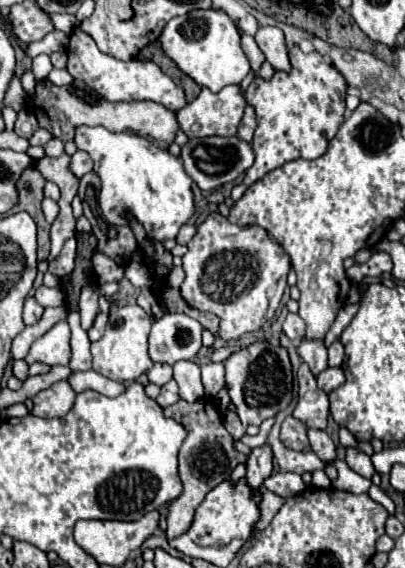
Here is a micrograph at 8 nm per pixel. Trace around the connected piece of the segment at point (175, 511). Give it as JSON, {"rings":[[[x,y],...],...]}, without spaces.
{"rings":[[[201,398],[193,403],[180,399],[177,403],[165,408],[164,414],[175,418],[187,430],[187,438],[183,440],[181,450],[179,450],[179,478],[183,484],[183,492],[177,500],[173,500],[169,504],[169,514],[167,514],[167,538],[175,538],[189,530],[191,518],[193,518],[197,506],[203,502],[207,490],[211,490],[219,482],[227,480],[231,470],[239,462],[245,462],[247,456],[233,448],[233,438],[225,430],[221,414],[219,414],[219,410],[216,410],[212,398],[209,400]]]}

